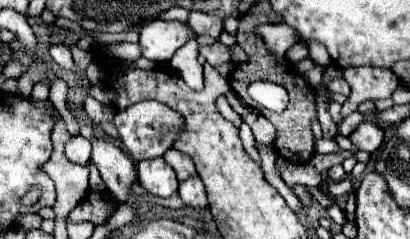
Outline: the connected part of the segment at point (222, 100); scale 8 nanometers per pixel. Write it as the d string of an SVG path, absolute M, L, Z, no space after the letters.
M221 95L217 98L216 107L225 119L231 121L237 129L240 128L243 120L235 111L233 111L225 95Z

